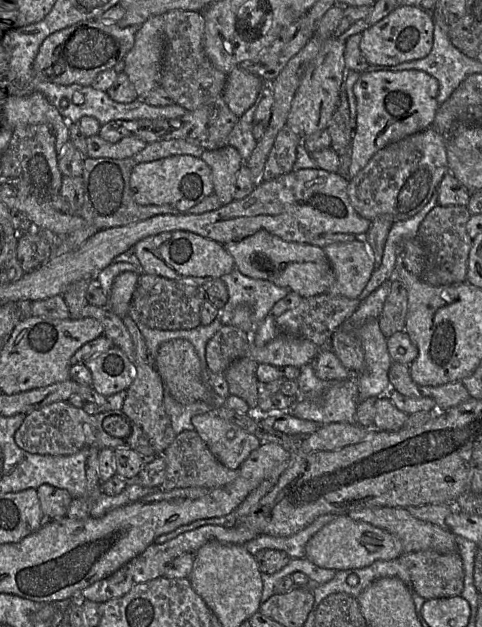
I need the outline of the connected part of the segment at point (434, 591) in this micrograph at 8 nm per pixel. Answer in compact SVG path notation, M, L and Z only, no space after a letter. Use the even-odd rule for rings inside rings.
M409 552L398 559L406 566L414 590L425 600L461 595L465 572L459 552Z

